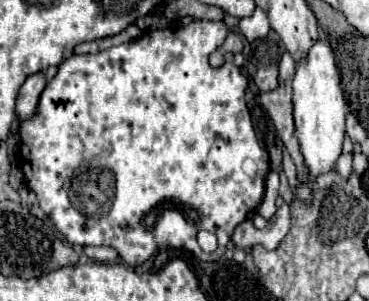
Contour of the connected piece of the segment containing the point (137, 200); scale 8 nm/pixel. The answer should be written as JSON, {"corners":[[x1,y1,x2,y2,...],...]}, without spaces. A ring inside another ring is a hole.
{"corners":[[192,21,184,27,176,27,176,29,162,29,162,31,154,31,138,41,128,41,116,47,110,47,106,51,94,53,94,55,72,55,70,59,66,59,60,67,56,77,46,85,46,89,40,95,40,103,36,109,36,115,30,119,24,119,20,125,20,139,22,139,22,171,26,177,26,185,28,189,32,189,36,193,36,199,42,207,44,213,50,215,50,219,54,221,54,225,60,229,60,233,64,233,66,241,70,245,108,245,114,247,120,257,124,259,124,263,128,265,142,265,148,257,152,257,156,253,156,249,164,243,168,247,174,249,188,249,190,253,196,255,196,259,202,262,215,262,216,259,222,257,226,243,230,241,234,229,248,219,248,215,260,205,260,199,264,195,264,179,270,171,270,159,268,159,268,151,258,143,254,127,252,127,252,119,250,119,250,111,244,93,248,87,248,79,240,73,240,69,234,65,234,55,226,53,226,63,222,65,222,71,214,71,208,65,208,55,212,51,216,51,228,37,228,29,222,21],[162,201,174,201,174,203,182,203,192,207,198,213,198,223,196,223,196,233,200,229,206,229,210,233,214,233,218,237,218,247,214,253,204,253,200,249,200,245,196,243,196,237,178,237,178,241,156,241,154,237,150,237,146,233,146,227,142,225,144,215,154,209,158,203]]}

